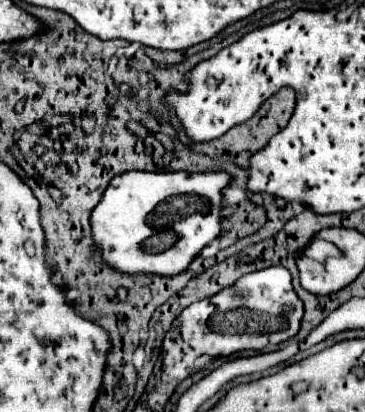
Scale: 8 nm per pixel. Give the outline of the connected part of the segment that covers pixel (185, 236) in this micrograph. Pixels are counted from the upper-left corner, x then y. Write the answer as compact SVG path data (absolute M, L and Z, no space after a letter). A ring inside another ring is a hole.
M125 171L111 179L109 187L105 189L101 201L91 211L91 231L93 231L93 245L95 255L101 257L101 263L111 267L123 275L161 275L173 277L189 267L189 263L199 255L199 251L219 235L219 219L221 219L221 189L229 185L227 173L207 171L207 173L187 173L187 171L163 171L163 173L149 173L149 171ZM171 231L177 235L177 241L169 247L169 251L161 253L143 253L141 243L151 237L153 233Z

